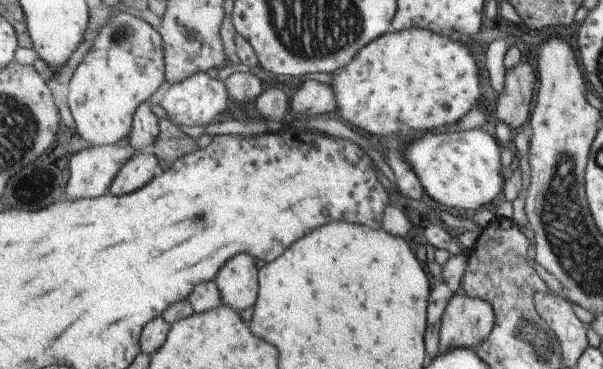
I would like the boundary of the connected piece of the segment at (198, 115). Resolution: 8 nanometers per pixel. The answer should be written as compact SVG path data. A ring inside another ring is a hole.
M198 72L184 82L172 85L171 89L165 93L161 106L167 111L169 121L185 126L207 126L231 107L231 101L226 81L212 79L205 72Z

